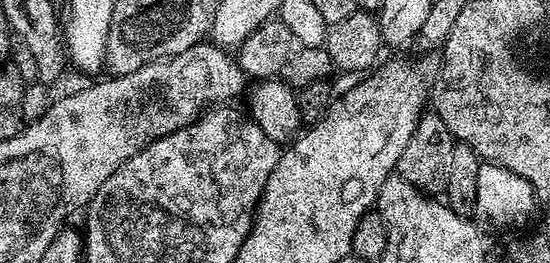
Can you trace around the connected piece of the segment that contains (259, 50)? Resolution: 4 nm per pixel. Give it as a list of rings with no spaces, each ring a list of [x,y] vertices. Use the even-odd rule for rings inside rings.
[[[279,21],[263,23],[257,31],[250,33],[248,40],[238,48],[238,62],[249,80],[279,79],[293,89],[310,85],[316,79],[328,79],[334,71],[332,58],[324,47],[303,47],[298,37],[294,37],[294,33],[290,33],[290,29],[286,29],[286,25]]]

